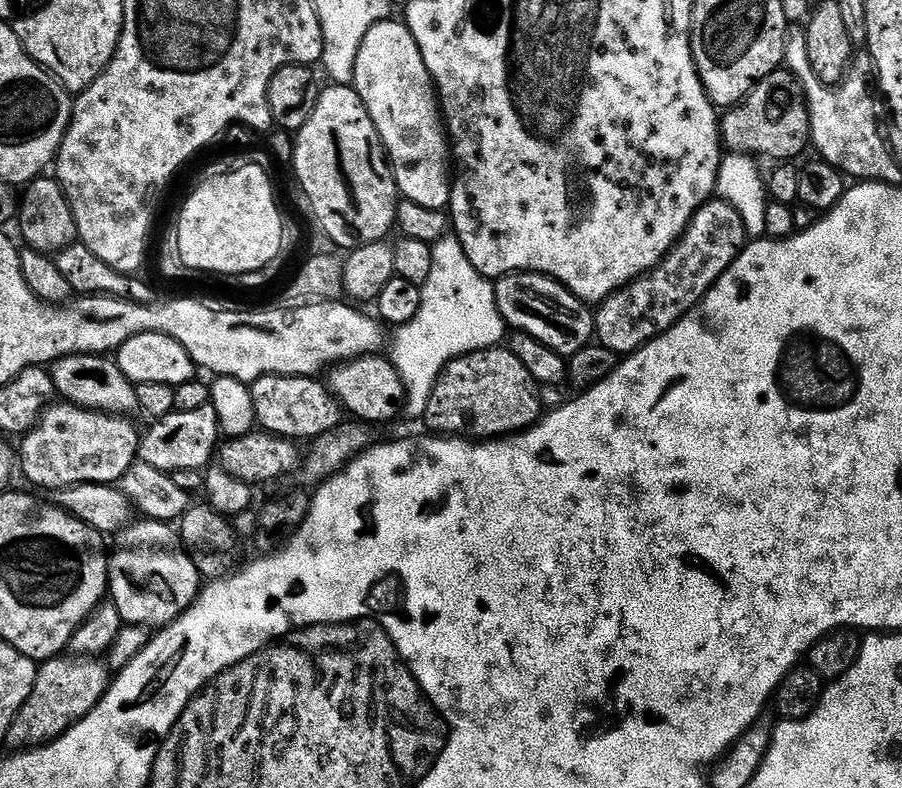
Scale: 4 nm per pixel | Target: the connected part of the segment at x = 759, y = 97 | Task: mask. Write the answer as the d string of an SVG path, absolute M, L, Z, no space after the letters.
M787 70L770 73L766 79L758 81L739 104L723 113L720 135L729 153L769 156L772 162L795 161L795 156L803 154L812 138L803 88Z

